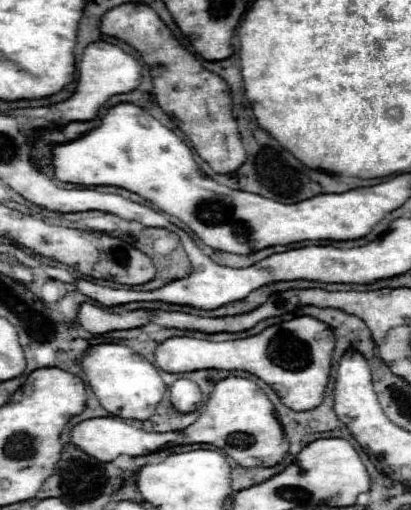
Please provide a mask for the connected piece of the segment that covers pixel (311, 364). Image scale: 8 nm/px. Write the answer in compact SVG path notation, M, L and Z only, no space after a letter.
M297 316L289 322L275 324L265 328L261 334L241 338L241 340L229 340L229 342L211 342L191 336L175 336L165 342L161 342L155 350L155 364L165 372L193 372L203 368L217 368L217 370L245 370L249 374L255 374L265 384L269 384L281 398L281 402L291 410L313 410L321 404L325 386L329 382L329 370L331 370L331 352L333 352L333 332L323 322L317 322L309 316Z

